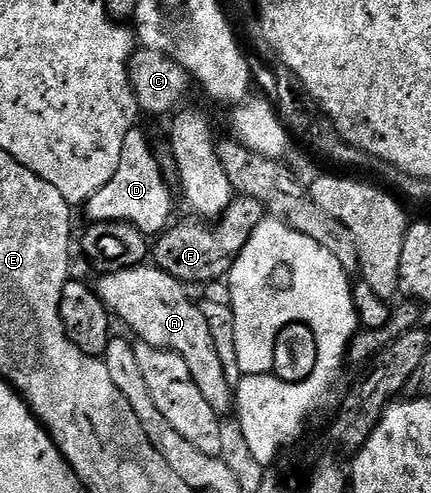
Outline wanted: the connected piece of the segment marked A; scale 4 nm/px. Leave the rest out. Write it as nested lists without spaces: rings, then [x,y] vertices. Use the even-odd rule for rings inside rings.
[[[145,263],[136,265],[126,271],[117,273],[106,273],[99,278],[100,282],[95,282],[96,294],[104,300],[104,306],[108,308],[109,314],[121,317],[134,332],[140,336],[139,340],[145,345],[152,345],[155,349],[169,349],[186,362],[186,367],[190,367],[190,375],[194,383],[198,383],[198,391],[206,398],[206,403],[214,407],[214,411],[221,415],[228,415],[234,409],[234,385],[228,382],[228,373],[224,370],[224,361],[220,358],[220,349],[216,346],[216,337],[212,334],[212,325],[208,322],[208,317],[192,302],[192,297],[184,282],[174,279],[166,271],[157,269],[155,264]]]

